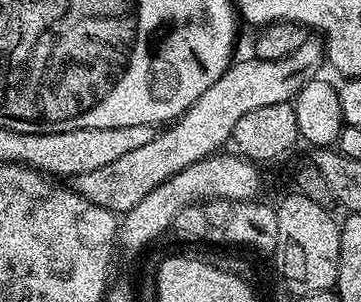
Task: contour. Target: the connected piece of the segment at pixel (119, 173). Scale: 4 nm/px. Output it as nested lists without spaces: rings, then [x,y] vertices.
[[[310,35],[296,51],[292,51],[292,55],[288,55],[284,59],[249,60],[235,60],[230,68],[224,71],[224,75],[220,75],[220,79],[216,79],[216,83],[212,83],[212,87],[208,87],[208,91],[204,91],[204,95],[200,95],[200,99],[196,99],[196,103],[192,103],[190,109],[169,124],[164,133],[157,132],[145,147],[125,153],[122,158],[115,159],[113,163],[107,163],[105,167],[100,167],[96,171],[88,171],[84,175],[80,175],[76,179],[78,193],[84,195],[84,199],[88,199],[92,203],[105,209],[111,209],[115,215],[125,215],[132,207],[136,207],[136,203],[140,203],[140,199],[144,199],[144,195],[148,195],[148,191],[160,187],[160,183],[164,183],[172,175],[184,171],[184,167],[205,157],[213,157],[215,153],[219,152],[225,146],[222,144],[225,141],[227,144],[233,138],[236,123],[240,123],[240,119],[244,119],[244,115],[248,115],[248,111],[256,111],[256,107],[272,107],[272,103],[293,102],[300,87],[304,87],[304,83],[315,80],[321,74],[318,72],[321,71],[322,65],[324,69],[324,45],[317,36]]]

